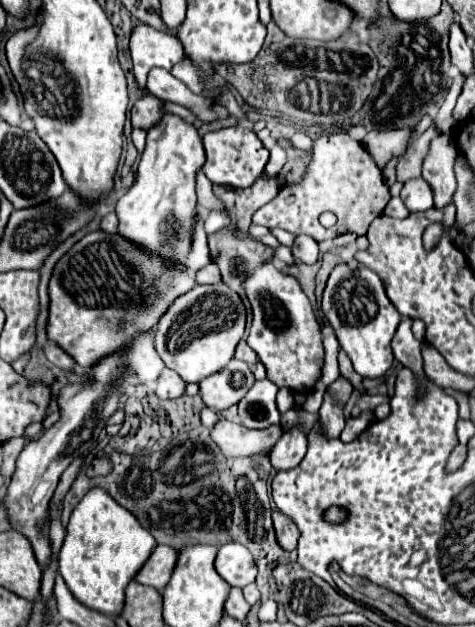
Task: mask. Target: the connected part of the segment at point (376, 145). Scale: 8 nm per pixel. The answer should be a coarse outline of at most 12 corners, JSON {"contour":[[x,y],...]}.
{"contour":[[414,128],[372,130],[362,144],[376,166],[400,158]]}

